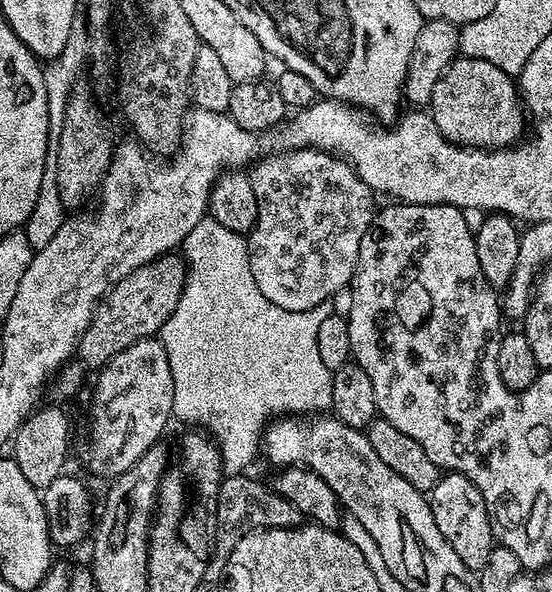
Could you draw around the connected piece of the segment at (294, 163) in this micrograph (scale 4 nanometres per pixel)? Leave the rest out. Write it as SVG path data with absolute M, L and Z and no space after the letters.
M302 147L300 149L282 150L282 155L278 153L270 154L268 157L262 158L260 162L252 168L249 180L255 189L255 197L259 205L259 213L252 231L248 232L247 242L249 244L249 260L251 261L251 273L255 273L255 285L259 285L263 297L267 297L267 301L271 301L275 305L279 305L279 309L291 309L292 311L310 311L312 307L317 307L321 303L329 303L332 295L336 291L341 291L350 286L353 281L353 275L357 271L357 258L359 257L359 245L363 245L363 233L367 233L367 229L371 225L375 214L375 206L373 207L373 199L375 192L371 190L367 184L357 175L357 170L351 166L347 159L331 155L327 151L321 151L311 147Z

